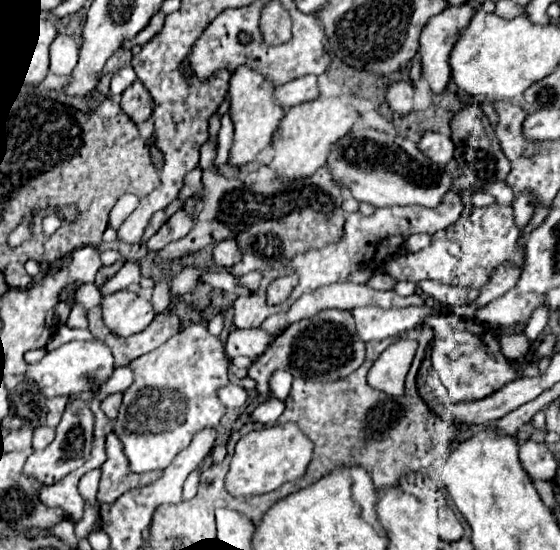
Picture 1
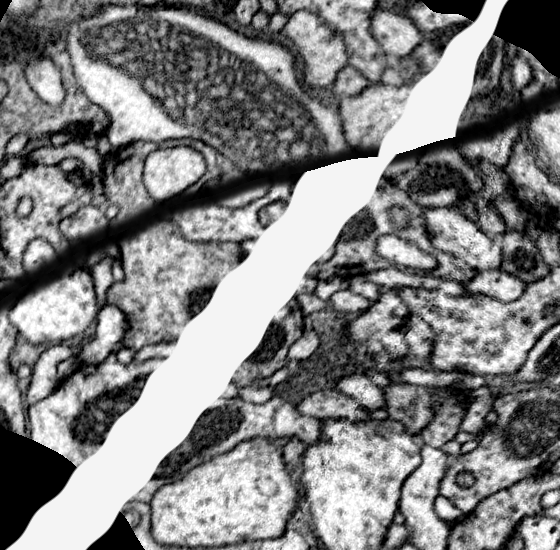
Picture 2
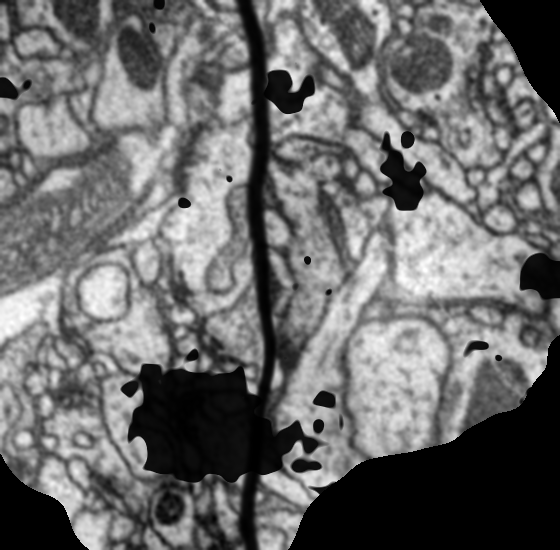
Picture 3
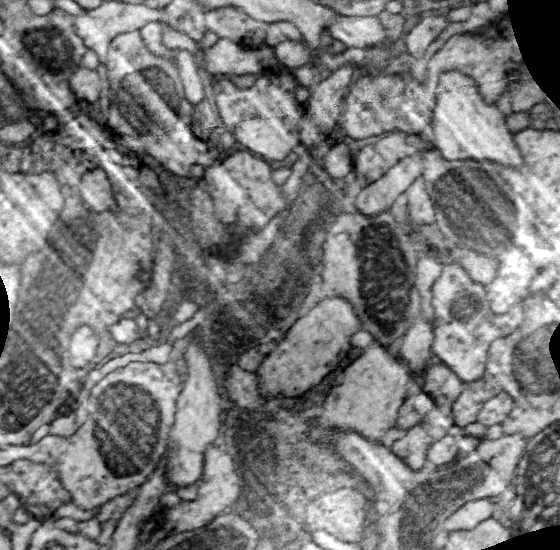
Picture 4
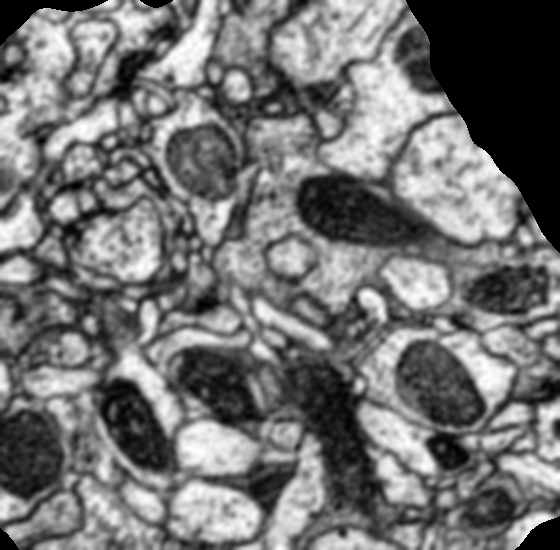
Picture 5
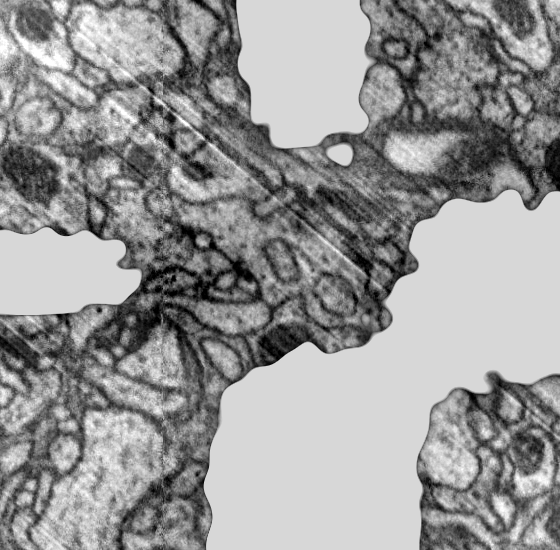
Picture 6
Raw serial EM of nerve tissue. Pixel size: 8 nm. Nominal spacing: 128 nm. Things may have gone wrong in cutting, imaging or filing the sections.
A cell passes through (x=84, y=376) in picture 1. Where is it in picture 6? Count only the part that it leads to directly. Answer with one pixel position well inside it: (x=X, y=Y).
(x=551, y=391)

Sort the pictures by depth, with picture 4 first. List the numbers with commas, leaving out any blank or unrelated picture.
4, 5, 1, 6, 3, 2

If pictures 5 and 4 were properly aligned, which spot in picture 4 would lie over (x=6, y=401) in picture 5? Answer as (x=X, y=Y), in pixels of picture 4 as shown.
(x=455, y=148)

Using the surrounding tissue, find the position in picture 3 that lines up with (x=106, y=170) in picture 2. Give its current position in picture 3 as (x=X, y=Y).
(x=71, y=357)

